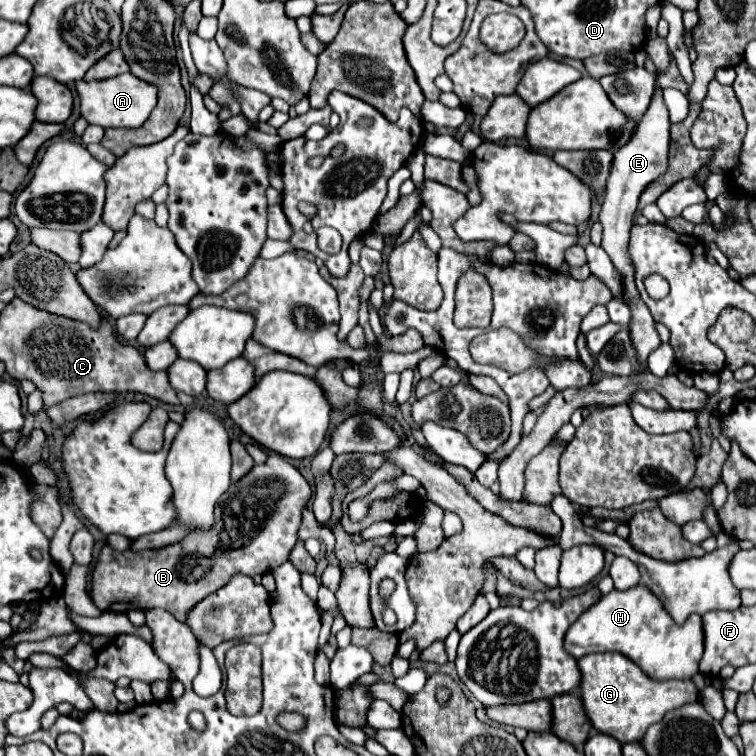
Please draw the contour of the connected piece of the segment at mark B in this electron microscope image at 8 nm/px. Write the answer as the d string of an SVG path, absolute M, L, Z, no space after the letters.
M269 451L263 465L255 465L245 477L231 483L217 501L211 529L193 531L183 541L163 549L121 553L105 545L93 571L91 599L101 611L117 613L161 607L185 623L187 613L207 595L229 583L231 575L265 575L285 563L297 543L301 515L309 499L311 487L305 477L281 455Z

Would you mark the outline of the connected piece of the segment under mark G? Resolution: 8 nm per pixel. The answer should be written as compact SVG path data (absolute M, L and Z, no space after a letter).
M621 653L585 655L579 659L579 669L583 675L579 689L589 721L599 733L613 735L621 743L641 741L649 725L659 723L665 713L699 699L699 691L691 679L655 681Z

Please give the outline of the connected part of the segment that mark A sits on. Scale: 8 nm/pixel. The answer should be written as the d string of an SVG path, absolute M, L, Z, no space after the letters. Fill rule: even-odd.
M123 73L113 79L103 79L101 83L87 83L87 81L77 81L75 89L79 93L81 101L81 117L85 117L91 125L99 125L103 129L109 127L127 127L127 129L137 129L141 127L151 111L157 105L157 85L147 83L143 79L137 79L131 73Z

